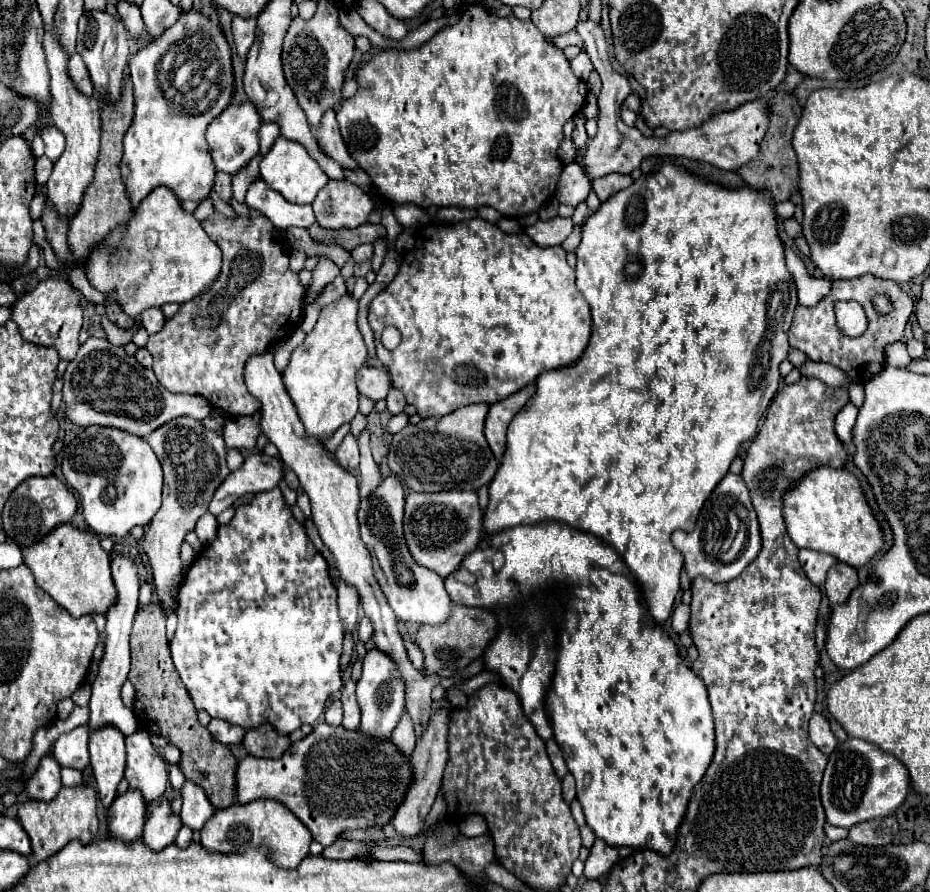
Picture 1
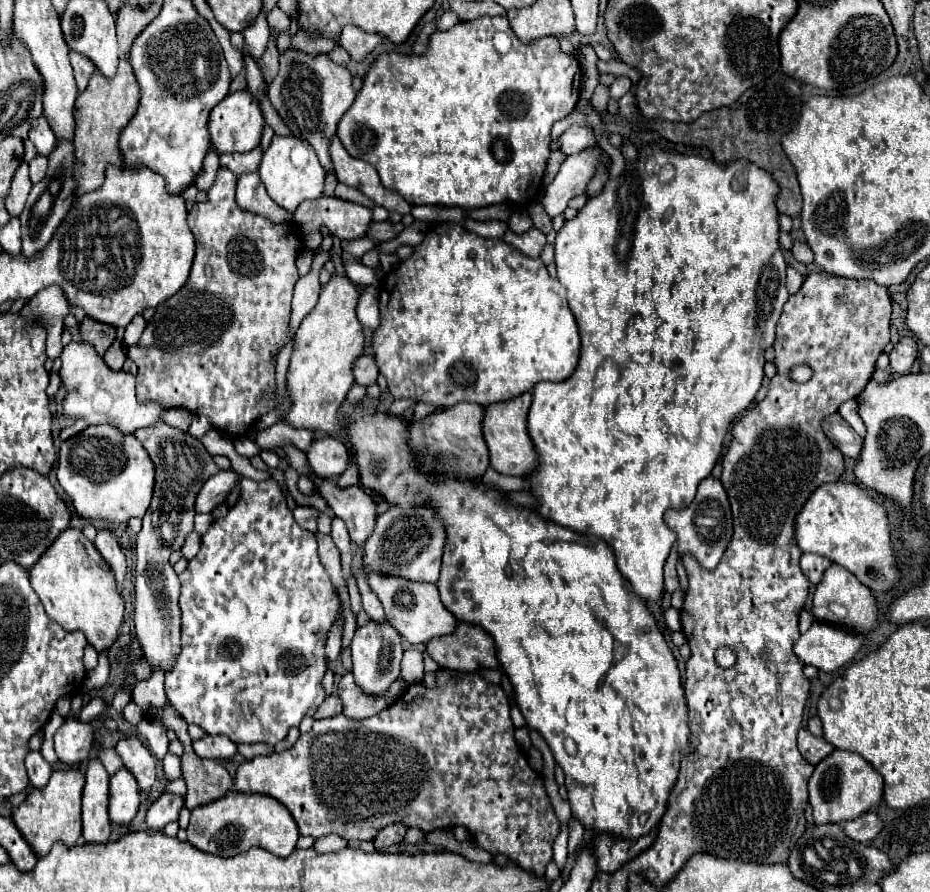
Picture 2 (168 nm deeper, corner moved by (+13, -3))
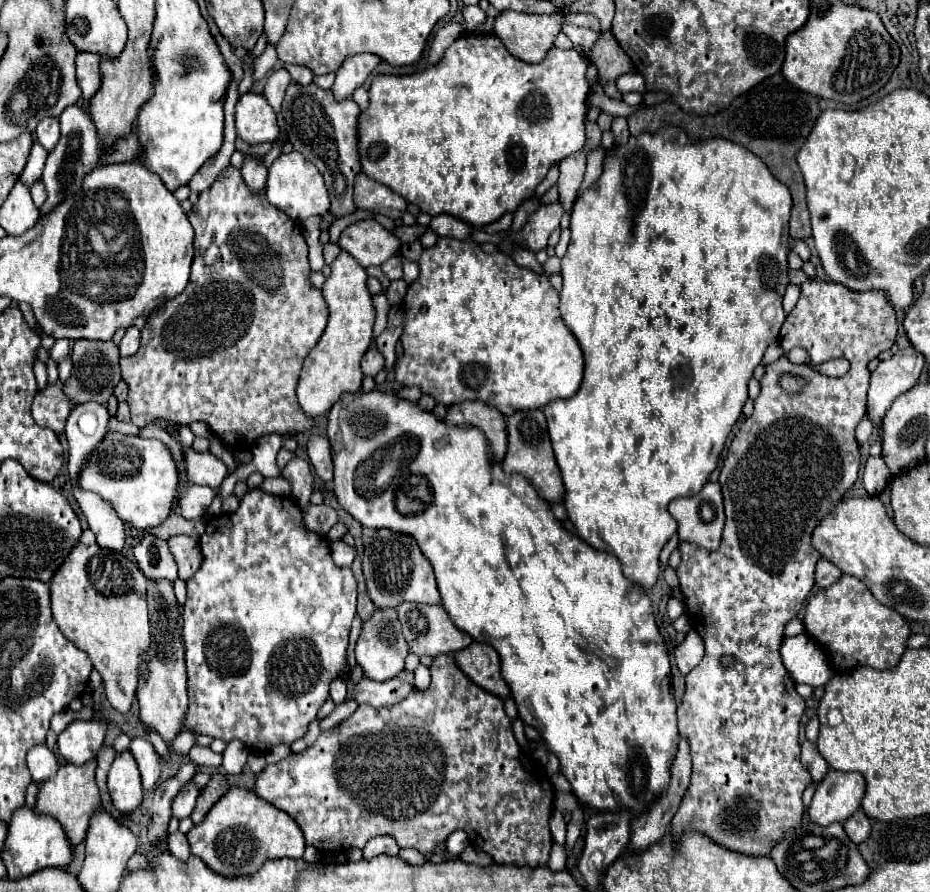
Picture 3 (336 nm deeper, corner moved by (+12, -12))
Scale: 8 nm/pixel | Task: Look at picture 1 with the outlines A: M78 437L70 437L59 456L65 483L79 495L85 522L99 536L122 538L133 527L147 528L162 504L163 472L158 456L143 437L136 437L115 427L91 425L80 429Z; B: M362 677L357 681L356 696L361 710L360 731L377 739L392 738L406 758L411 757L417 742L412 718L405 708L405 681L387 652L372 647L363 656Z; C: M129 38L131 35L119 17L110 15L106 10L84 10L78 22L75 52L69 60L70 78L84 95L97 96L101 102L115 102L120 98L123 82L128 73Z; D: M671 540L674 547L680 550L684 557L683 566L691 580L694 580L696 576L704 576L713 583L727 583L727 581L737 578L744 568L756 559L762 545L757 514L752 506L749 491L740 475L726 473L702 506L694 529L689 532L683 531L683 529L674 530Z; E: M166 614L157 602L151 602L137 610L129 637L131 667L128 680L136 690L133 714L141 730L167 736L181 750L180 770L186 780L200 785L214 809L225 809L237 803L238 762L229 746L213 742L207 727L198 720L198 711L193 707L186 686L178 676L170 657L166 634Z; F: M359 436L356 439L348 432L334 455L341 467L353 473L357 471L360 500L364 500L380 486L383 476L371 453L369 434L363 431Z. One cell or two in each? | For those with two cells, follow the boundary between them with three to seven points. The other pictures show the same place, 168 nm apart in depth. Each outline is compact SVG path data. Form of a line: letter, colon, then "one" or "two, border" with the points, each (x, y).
A: one
B: two, border (404, 707), (391, 731), (391, 737)
C: two, border (74, 52), (80, 55), (85, 64), (95, 95)
D: one
E: one
F: two, border (357, 439), (359, 448), (357, 470)

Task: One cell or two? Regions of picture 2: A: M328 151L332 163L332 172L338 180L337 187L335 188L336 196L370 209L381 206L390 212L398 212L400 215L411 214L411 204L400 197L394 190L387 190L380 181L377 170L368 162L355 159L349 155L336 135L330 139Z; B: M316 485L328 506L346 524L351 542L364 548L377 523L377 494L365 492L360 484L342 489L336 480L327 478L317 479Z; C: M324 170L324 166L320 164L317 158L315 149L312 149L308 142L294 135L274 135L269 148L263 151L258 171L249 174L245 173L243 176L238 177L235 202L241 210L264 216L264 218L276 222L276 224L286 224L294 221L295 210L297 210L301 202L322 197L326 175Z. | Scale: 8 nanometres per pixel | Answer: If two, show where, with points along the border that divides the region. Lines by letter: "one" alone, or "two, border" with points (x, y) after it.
A: two, border (338, 182), (340, 181), (359, 189), (376, 205)
B: one
C: two, border (258, 171), (260, 181), (268, 195), (277, 204), (293, 213)

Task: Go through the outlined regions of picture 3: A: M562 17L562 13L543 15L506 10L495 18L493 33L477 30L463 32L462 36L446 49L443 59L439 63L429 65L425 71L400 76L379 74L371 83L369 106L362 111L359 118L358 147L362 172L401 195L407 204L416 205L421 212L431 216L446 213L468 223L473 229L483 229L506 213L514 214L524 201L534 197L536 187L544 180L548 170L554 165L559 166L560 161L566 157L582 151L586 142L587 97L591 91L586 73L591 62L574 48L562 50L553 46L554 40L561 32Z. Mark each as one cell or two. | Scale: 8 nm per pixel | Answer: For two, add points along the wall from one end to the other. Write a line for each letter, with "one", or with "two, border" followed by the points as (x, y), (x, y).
A: two, border (492, 34), (499, 39), (511, 54), (526, 62), (539, 62), (553, 46)

